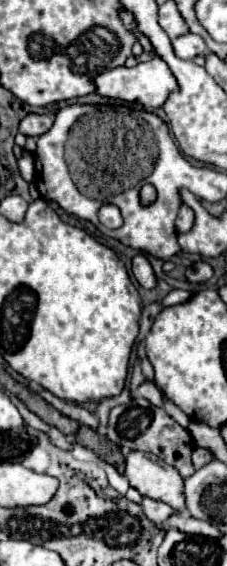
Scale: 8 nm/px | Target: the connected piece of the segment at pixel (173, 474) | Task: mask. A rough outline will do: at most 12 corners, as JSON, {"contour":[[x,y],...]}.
{"contour":[[128,451],[124,475],[140,495],[184,511],[174,467]]}

